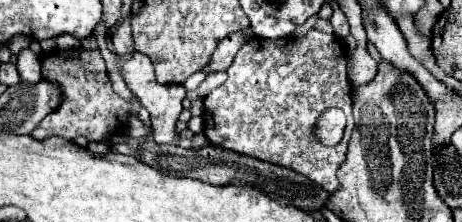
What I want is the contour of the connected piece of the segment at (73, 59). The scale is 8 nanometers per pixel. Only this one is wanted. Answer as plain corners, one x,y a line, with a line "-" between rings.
57,50
43,58
43,78
49,82
57,82
63,90
61,106
47,114
41,124
31,132
33,138
43,140
49,136
61,136
65,140
75,140
77,136
85,136
89,142
109,138
119,130
119,122
127,124
131,114
137,114
141,104
135,98
133,102
125,102
115,94
111,80
105,70
105,60
99,50

